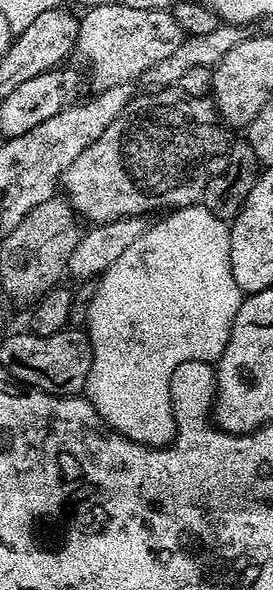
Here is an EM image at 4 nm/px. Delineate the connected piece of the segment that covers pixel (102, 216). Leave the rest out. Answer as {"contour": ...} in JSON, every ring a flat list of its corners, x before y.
{"contour":[[159,87,154,91,147,92,151,93,136,92,131,100,125,103,121,112,105,127,105,131,101,131,99,138,92,145,89,145,85,151,81,151,81,155,77,155,75,162,68,169,64,169,61,174,61,185,63,183,64,187,67,188,66,200,84,222,87,220,91,221,87,223,105,225,110,221,120,221,122,217,152,215,151,213,157,212,158,209,163,209,162,211,182,209,198,202,204,183,223,168,224,160,229,152,229,137,226,137,228,134,225,132,224,126,217,120,214,104,207,97,187,97,183,90,178,87]]}

